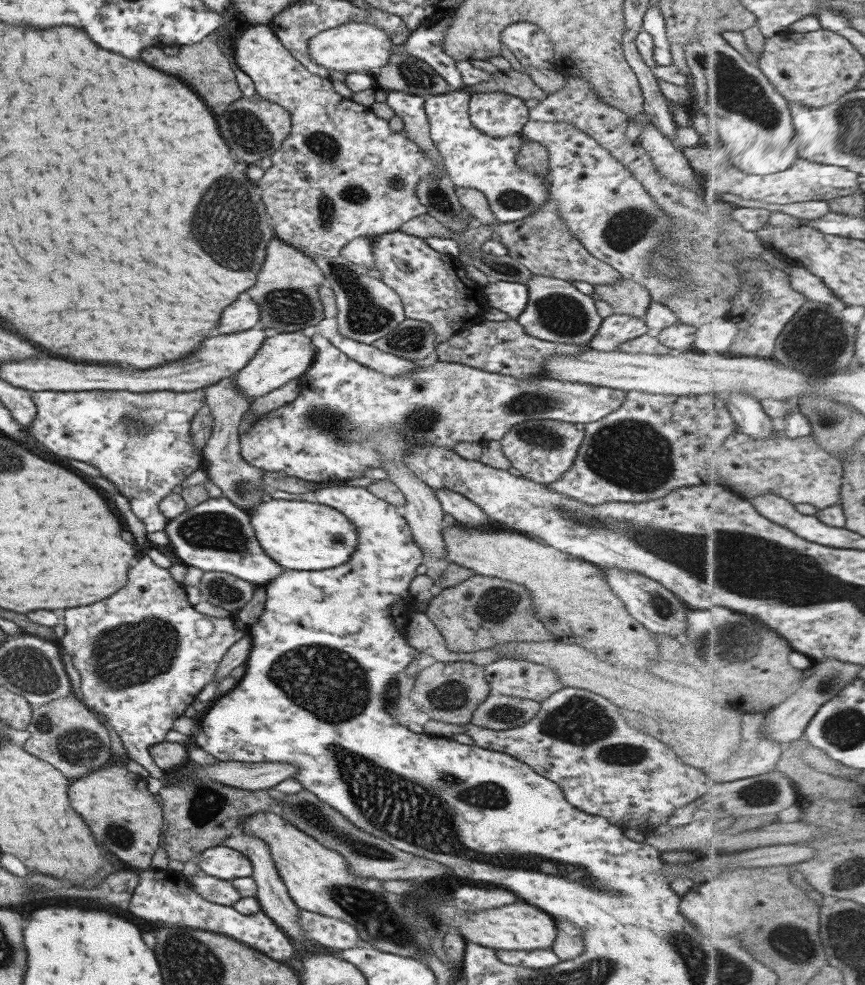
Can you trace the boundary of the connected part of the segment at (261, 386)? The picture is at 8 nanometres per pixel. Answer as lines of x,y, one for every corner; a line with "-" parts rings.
300,331
279,333
264,339
252,360
234,376
234,384
252,401
302,376
311,367
314,359
315,348
310,337
304,336

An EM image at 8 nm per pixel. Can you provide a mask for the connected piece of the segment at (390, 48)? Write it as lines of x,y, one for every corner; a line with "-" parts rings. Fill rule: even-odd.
350,22
336,28
330,28
315,34
308,40
308,53
310,53
313,62
323,66
325,70
336,70
336,72
367,73
371,71
375,73
385,64
388,64
395,53
395,48
383,30
374,24
366,24
365,22

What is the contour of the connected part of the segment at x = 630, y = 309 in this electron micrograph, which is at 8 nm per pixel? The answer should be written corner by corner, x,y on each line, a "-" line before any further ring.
622,279
616,284
594,285
594,289
596,289
595,297
610,304
614,314
645,320
646,311
652,300
642,284

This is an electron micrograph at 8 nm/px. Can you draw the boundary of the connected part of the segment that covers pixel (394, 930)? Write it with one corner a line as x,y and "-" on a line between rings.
279,811
252,813
241,820
241,825
243,832
261,838
268,845
278,875
290,898
301,910
348,921
356,928
361,940
372,942
384,952
396,952
418,960
418,956
430,950
435,932
427,922
417,919
413,909
406,905
404,895
385,891
380,880
352,875
341,854
326,848
285,821

